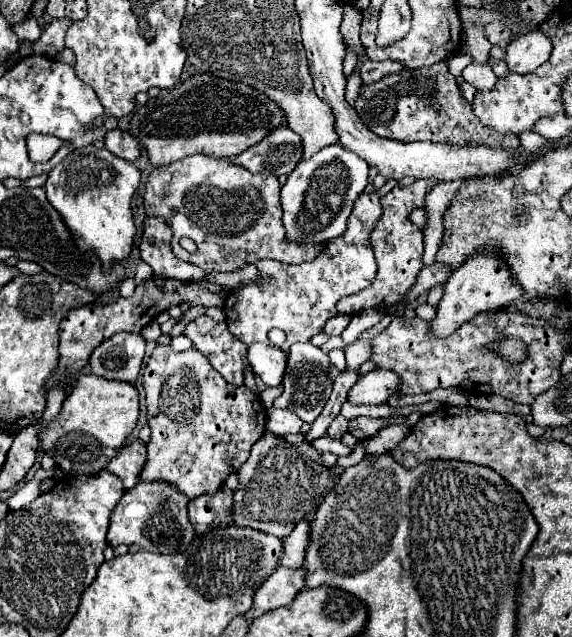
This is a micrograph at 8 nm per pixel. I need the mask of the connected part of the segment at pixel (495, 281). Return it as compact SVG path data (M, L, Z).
M481 253L479 257L471 257L463 267L459 267L449 281L445 283L443 297L437 305L437 315L433 317L429 331L435 339L445 339L453 335L463 323L471 321L475 315L491 309L499 309L503 305L509 305L511 301L521 297L521 287L513 283L513 277L505 263L495 257L493 253Z

